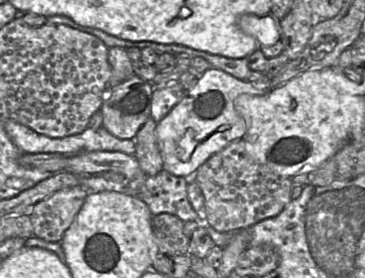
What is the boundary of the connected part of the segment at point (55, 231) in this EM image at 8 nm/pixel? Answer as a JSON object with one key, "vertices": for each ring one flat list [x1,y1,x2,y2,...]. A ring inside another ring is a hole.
{"vertices":[[78,185,57,191,36,203,29,212,34,236,47,242,61,242,88,195]]}

